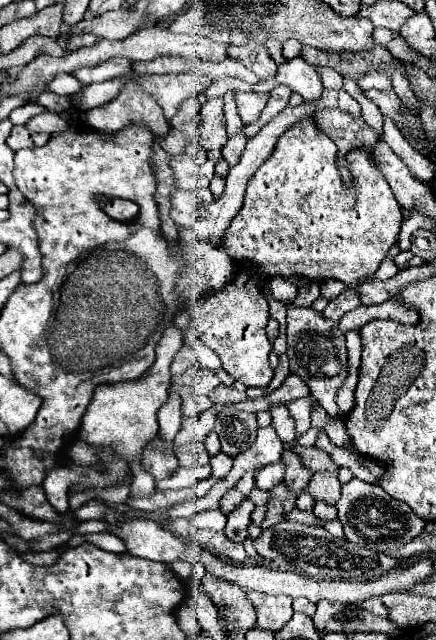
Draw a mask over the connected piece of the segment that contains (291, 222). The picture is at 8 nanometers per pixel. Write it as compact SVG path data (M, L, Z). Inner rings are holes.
M305 118L301 120L299 124L293 124L289 130L285 130L285 134L279 136L277 144L275 144L275 150L273 154L263 162L263 166L251 176L249 184L247 184L247 194L245 194L245 202L239 210L239 214L231 220L229 228L225 230L223 234L223 240L221 244L217 246L219 250L223 250L229 258L235 260L237 264L237 272L235 272L235 278L229 280L223 288L217 288L209 294L203 294L203 296L197 296L197 298L187 298L187 300L181 300L181 312L189 312L191 314L191 322L195 326L195 334L197 338L209 346L219 358L221 358L221 364L223 364L223 370L233 376L235 380L243 382L245 386L267 386L273 378L273 370L269 368L269 352L273 348L273 344L269 342L267 338L267 332L265 332L265 326L267 326L269 315L269 305L261 291L261 284L267 276L301 276L301 278L307 278L307 280L317 280L317 282L323 282L323 280L341 280L345 284L351 284L351 282L357 282L359 278L363 278L365 274L357 274L357 270L361 270L361 246L395 246L397 240L399 240L399 230L401 230L401 224L403 224L403 214L401 214L401 206L399 202L393 198L391 194L391 188L389 184L385 182L385 176L381 176L381 170L379 170L379 164L375 162L373 158L373 150L371 148L353 148L347 152L347 160L349 160L349 168L351 168L351 174L355 178L355 186L349 190L345 186L341 186L341 176L337 172L337 166L335 166L335 158L337 158L337 146L333 144L333 140L317 128L317 124L313 122L313 118Z

